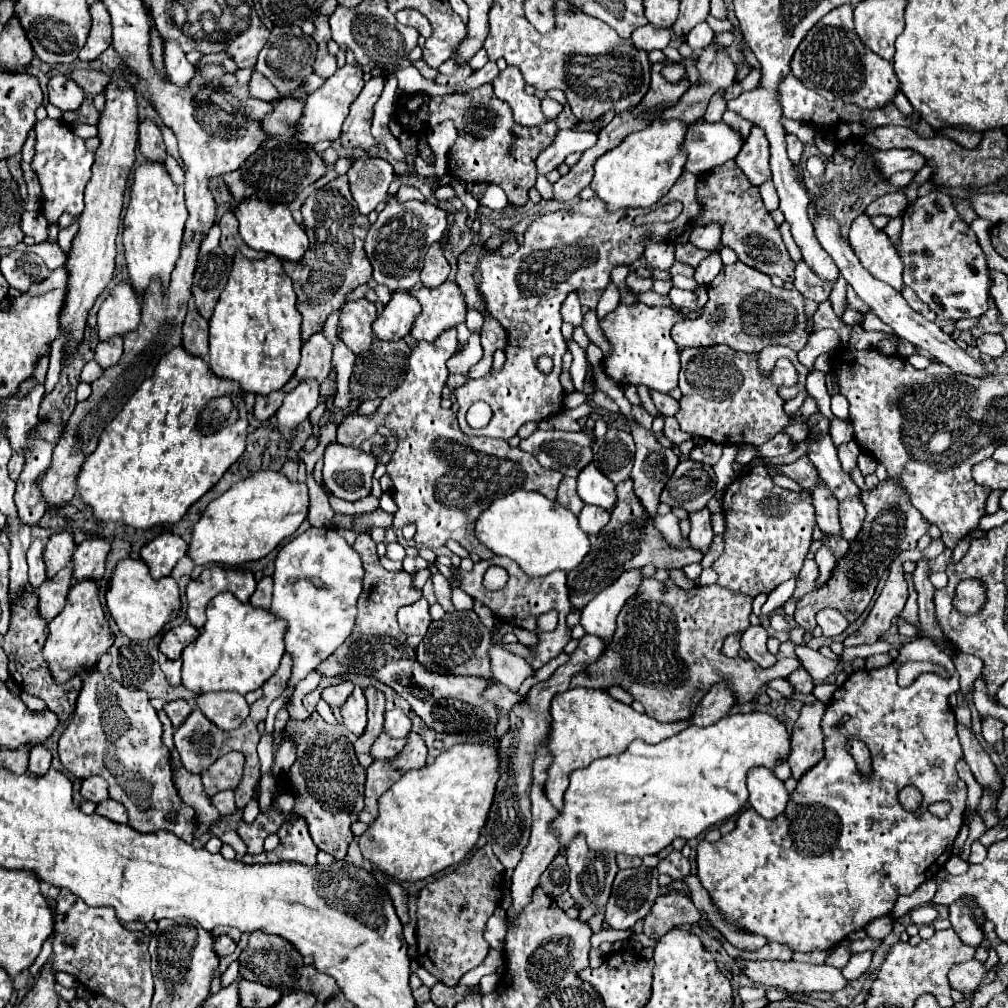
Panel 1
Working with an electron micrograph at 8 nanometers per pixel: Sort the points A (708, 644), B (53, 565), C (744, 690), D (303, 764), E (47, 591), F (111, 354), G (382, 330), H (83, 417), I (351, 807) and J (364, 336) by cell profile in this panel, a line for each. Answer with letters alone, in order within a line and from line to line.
A C
B
D I
E
F
G
H
J

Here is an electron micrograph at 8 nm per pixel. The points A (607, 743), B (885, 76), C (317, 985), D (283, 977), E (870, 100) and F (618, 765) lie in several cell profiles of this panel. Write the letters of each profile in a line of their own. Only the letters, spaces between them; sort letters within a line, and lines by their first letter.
A
B E
C D
F

